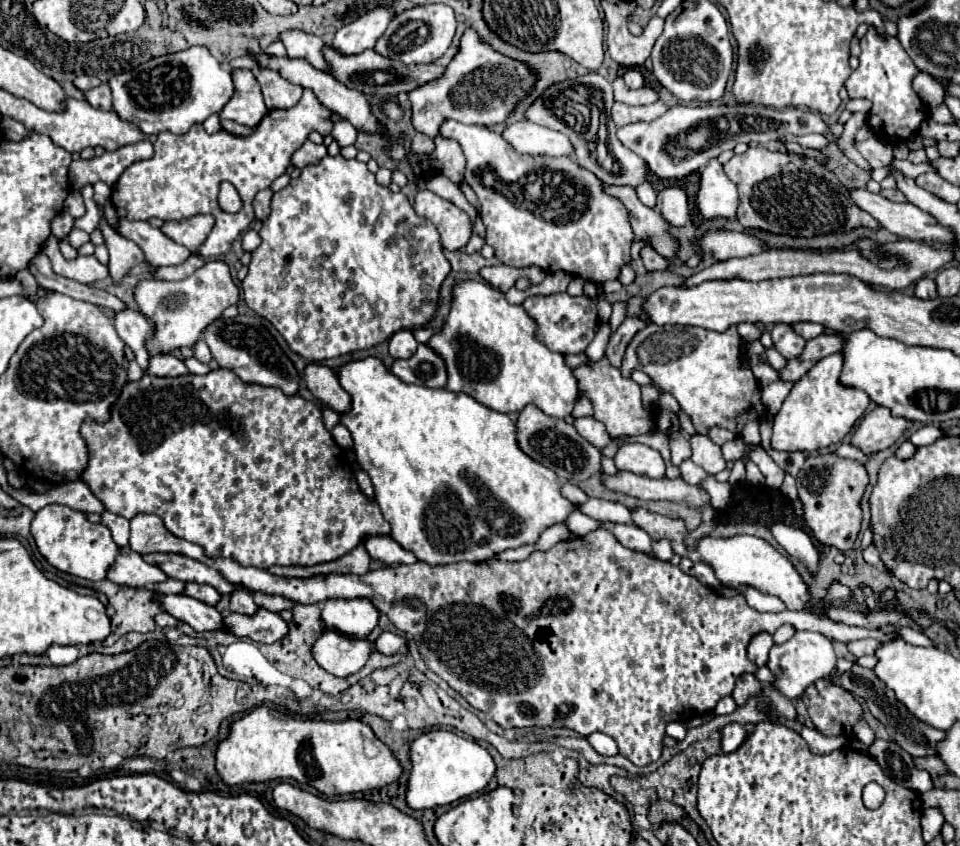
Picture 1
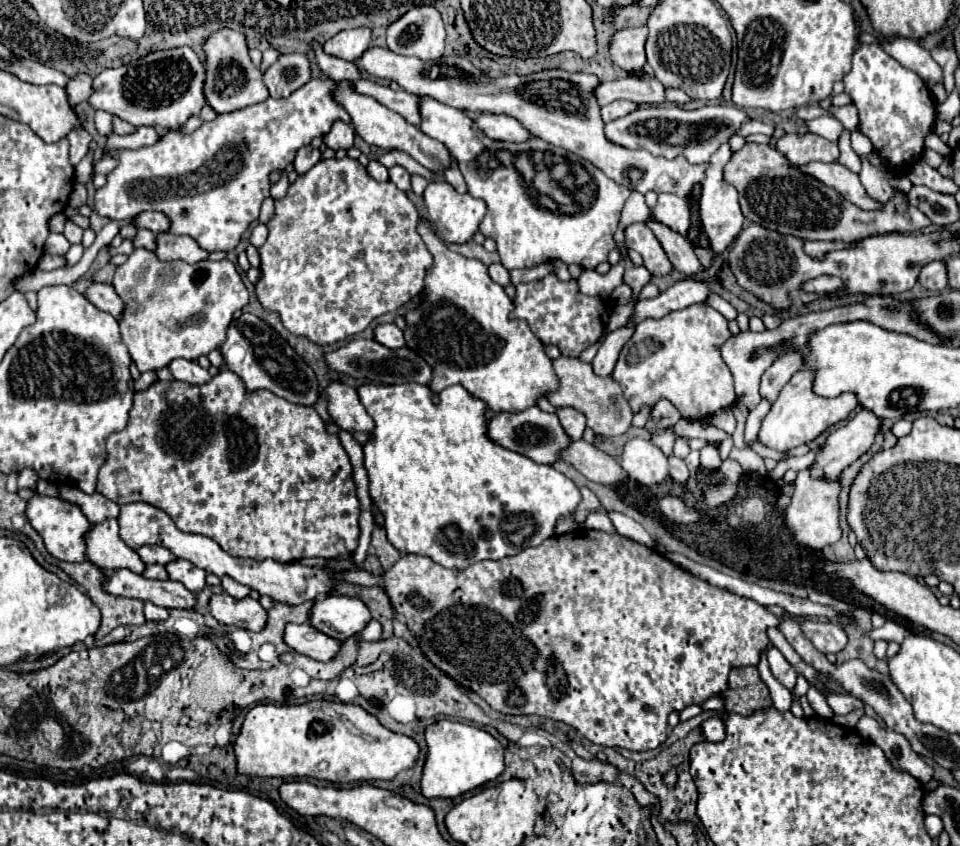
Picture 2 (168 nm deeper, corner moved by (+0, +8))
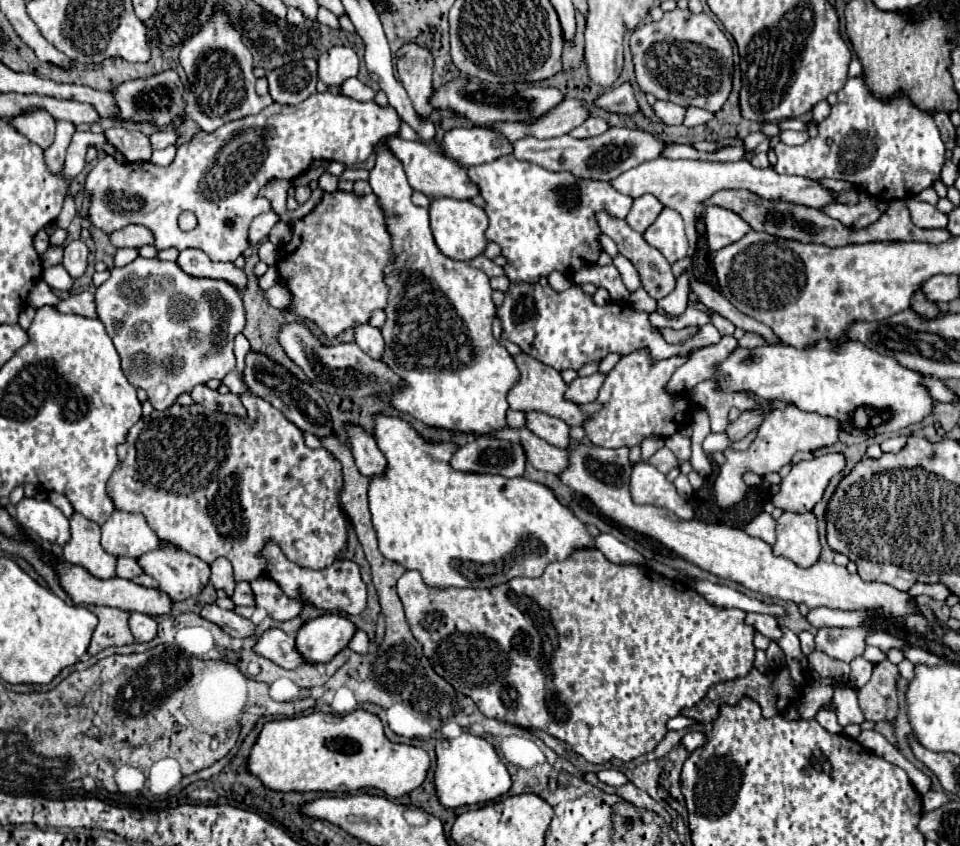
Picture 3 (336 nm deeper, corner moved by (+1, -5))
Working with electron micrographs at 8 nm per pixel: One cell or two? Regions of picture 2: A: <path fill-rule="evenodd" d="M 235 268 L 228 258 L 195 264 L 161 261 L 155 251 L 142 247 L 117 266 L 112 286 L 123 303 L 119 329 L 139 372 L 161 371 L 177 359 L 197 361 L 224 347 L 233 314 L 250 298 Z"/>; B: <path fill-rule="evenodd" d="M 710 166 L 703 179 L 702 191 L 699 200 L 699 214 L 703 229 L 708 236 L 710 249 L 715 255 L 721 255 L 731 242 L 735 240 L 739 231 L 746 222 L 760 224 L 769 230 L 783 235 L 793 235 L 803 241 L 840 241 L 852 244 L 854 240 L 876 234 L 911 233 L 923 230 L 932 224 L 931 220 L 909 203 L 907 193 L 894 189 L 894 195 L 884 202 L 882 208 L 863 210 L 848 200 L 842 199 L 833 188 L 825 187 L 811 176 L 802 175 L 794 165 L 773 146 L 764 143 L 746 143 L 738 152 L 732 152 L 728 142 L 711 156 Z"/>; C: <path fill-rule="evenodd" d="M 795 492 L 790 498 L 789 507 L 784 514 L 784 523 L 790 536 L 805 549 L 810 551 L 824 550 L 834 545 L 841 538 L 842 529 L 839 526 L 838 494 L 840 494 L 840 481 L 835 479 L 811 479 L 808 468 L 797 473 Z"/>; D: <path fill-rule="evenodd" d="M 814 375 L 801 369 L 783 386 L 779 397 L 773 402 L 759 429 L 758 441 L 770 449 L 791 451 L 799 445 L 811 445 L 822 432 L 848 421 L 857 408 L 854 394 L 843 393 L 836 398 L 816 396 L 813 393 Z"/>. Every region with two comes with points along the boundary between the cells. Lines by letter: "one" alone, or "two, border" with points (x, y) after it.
A: one
B: two, border (734, 152), (722, 169), (722, 177), (736, 190), (741, 213), (747, 221)
C: one
D: one

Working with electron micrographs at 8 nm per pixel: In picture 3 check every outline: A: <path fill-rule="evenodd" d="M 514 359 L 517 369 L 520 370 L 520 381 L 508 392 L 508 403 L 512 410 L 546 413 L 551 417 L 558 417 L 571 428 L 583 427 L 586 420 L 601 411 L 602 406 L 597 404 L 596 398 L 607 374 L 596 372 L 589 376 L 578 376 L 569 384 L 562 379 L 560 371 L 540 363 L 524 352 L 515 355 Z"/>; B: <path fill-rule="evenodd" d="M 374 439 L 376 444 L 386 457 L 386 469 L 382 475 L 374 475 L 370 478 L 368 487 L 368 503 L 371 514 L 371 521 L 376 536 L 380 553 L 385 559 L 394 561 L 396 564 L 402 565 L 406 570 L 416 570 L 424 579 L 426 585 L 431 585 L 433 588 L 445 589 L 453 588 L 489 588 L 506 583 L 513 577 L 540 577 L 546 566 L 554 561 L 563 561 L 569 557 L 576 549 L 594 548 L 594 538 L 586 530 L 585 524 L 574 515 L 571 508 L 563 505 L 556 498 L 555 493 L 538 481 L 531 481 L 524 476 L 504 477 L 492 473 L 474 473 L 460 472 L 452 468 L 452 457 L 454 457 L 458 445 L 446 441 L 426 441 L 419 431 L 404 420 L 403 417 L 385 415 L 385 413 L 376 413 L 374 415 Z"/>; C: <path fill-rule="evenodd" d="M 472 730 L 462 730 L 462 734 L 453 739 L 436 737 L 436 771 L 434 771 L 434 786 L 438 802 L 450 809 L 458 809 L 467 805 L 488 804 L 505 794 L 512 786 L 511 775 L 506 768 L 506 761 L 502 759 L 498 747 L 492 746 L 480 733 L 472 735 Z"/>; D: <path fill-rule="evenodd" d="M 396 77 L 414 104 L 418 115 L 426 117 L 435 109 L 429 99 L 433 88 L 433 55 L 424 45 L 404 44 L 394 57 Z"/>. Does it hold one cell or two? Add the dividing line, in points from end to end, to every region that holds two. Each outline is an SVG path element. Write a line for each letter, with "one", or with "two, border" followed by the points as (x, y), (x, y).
A: two, border (568, 383), (564, 393), (567, 398), (576, 402), (595, 402)
B: one
C: one
D: one

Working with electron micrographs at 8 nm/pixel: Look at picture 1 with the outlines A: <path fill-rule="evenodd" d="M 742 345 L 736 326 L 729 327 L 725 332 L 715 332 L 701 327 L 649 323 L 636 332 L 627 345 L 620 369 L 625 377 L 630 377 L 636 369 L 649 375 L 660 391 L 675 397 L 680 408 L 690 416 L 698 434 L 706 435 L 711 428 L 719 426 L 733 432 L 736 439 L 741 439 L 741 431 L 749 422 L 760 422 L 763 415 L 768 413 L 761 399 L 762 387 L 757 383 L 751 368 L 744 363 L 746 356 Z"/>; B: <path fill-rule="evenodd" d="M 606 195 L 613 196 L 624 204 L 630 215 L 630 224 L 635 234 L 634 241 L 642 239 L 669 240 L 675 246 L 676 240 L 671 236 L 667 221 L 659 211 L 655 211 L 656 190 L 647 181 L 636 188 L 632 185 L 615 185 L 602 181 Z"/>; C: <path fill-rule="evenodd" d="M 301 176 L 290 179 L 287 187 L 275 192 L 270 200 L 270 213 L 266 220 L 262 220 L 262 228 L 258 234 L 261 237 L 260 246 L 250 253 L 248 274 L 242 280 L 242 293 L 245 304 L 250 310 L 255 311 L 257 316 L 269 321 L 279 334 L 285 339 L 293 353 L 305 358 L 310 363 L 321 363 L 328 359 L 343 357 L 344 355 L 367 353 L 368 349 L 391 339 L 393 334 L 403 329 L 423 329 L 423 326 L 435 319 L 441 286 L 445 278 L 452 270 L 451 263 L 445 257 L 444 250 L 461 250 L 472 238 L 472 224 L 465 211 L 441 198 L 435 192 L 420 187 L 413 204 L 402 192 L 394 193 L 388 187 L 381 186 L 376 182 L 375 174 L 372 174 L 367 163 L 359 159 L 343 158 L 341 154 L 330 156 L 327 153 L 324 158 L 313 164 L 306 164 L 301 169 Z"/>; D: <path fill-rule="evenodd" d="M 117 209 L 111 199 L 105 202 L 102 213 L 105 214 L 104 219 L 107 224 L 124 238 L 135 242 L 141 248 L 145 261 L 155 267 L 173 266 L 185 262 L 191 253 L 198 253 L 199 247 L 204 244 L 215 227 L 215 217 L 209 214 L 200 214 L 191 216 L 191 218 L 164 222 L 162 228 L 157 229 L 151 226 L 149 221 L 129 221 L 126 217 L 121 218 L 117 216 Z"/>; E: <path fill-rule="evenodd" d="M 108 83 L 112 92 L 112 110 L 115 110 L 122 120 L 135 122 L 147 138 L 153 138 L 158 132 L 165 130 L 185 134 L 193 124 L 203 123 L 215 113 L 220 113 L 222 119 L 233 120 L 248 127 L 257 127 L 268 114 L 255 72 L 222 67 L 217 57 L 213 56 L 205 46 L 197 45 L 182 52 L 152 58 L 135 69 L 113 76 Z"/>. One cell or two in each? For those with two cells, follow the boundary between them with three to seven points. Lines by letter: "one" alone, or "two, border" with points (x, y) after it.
A: one
B: two, border (636, 188), (635, 193), (638, 199), (648, 207), (653, 208)
C: two, border (412, 204), (414, 211), (433, 225), (444, 249)
D: two, border (159, 229), (176, 241), (192, 252)
E: two, border (232, 69), (234, 91), (220, 112)

